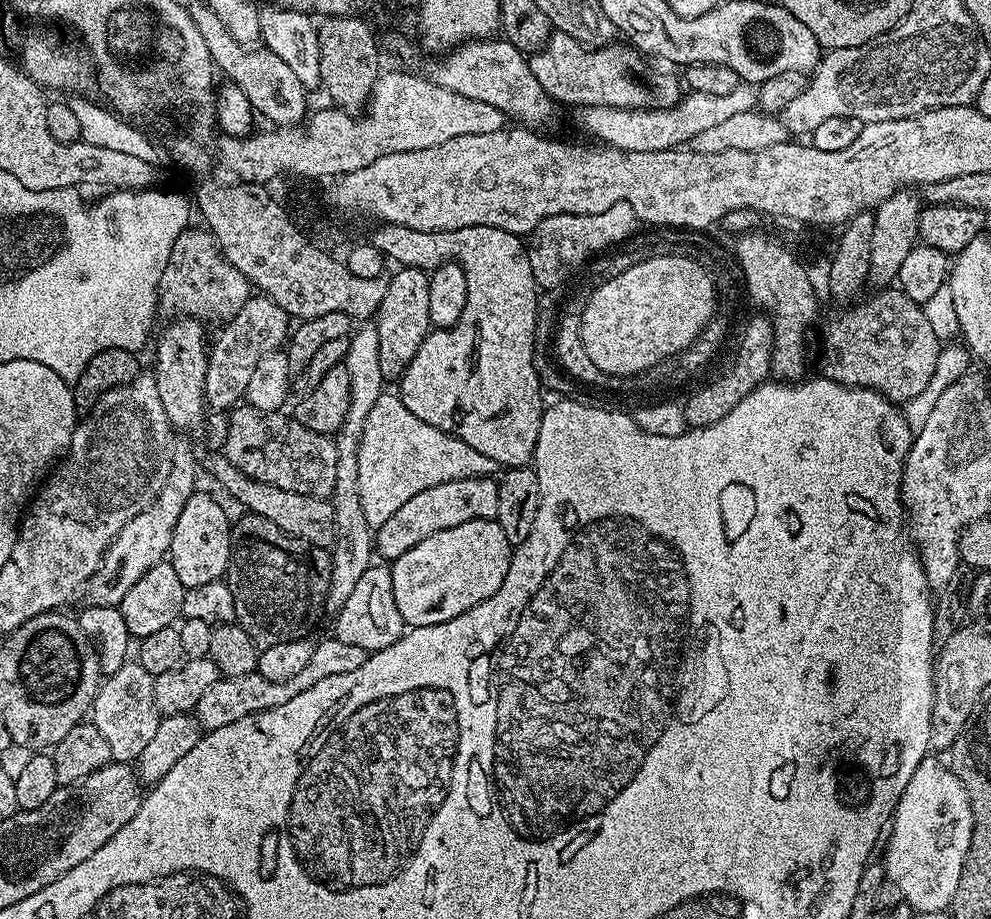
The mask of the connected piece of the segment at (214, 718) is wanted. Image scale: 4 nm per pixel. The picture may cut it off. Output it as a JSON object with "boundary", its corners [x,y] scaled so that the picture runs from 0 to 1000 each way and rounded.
{"boundary":[[[332,694],[319,701],[317,712],[313,712],[313,720],[309,720],[302,733],[296,733],[285,742],[272,742],[272,738],[264,738],[260,730],[243,736],[227,736],[218,740],[216,746],[212,746],[212,751],[200,760],[196,771],[198,787],[203,793],[215,797],[220,794],[220,790],[232,790],[232,786],[240,786],[240,781],[276,773],[276,768],[289,768],[293,760],[305,755],[305,751],[313,751],[317,742],[325,742],[325,738],[337,738],[337,733],[353,733],[353,729],[361,729],[361,725],[365,725],[372,713],[365,703],[353,703],[353,699]]]}

